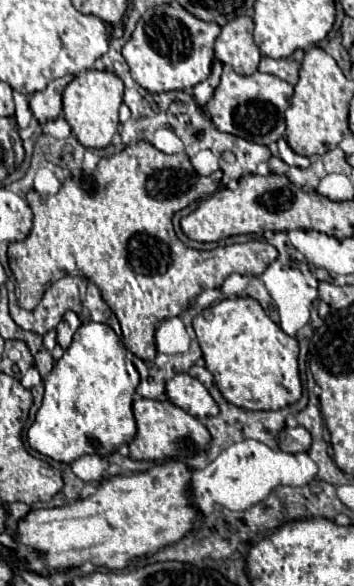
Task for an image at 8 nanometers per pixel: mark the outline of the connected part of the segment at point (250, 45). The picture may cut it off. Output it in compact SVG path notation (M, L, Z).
M239 16L223 26L215 42L215 58L243 76L257 70L261 54L253 42L253 20L249 16Z

